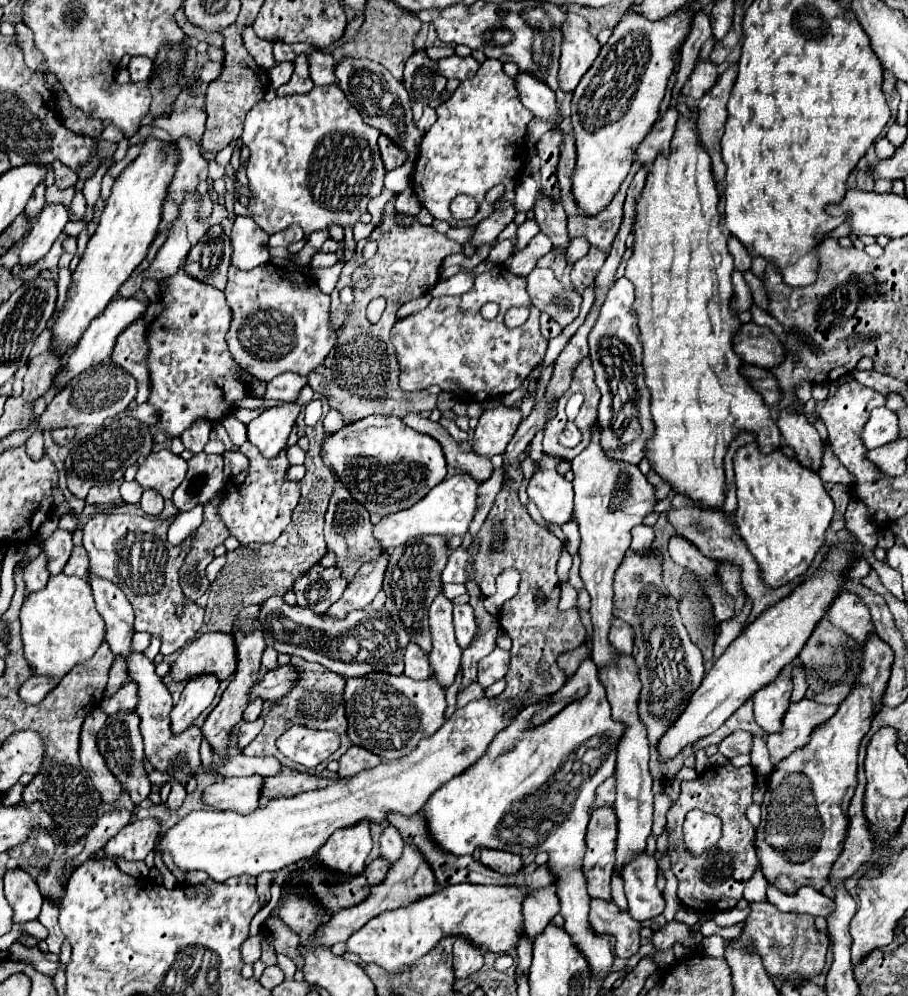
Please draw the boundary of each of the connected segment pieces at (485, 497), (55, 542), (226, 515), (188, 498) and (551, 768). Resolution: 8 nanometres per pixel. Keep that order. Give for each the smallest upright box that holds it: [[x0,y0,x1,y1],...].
[[470,466,505,541],[44,529,72,575],[218,441,300,545],[172,453,224,513],[422,657,624,977]]

